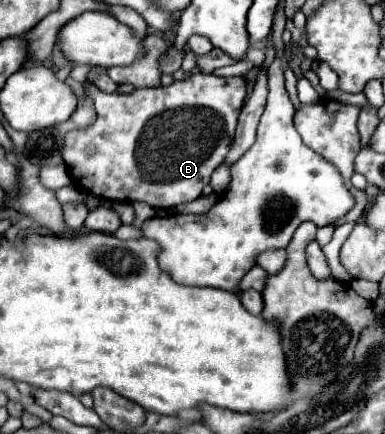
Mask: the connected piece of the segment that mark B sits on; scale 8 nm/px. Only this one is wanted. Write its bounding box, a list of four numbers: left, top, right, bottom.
[62,74,246,208]

